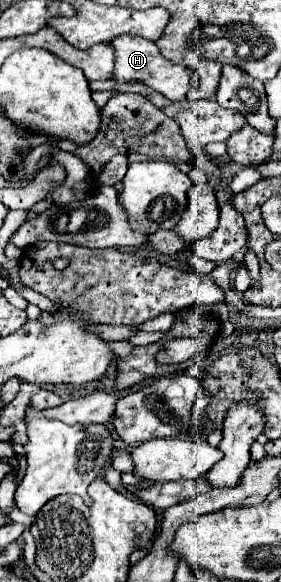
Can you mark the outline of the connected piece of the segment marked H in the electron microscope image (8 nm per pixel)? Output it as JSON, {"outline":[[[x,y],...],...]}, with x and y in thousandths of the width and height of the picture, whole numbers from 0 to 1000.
{"outline":[[[427,60],[391,77],[413,88],[413,122],[406,122],[413,139],[505,139],[505,143],[534,146],[548,156],[577,160],[605,174],[655,174],[669,167],[669,160],[683,156],[690,136],[683,136],[669,115],[591,101],[548,70],[477,64],[477,60]]]}

